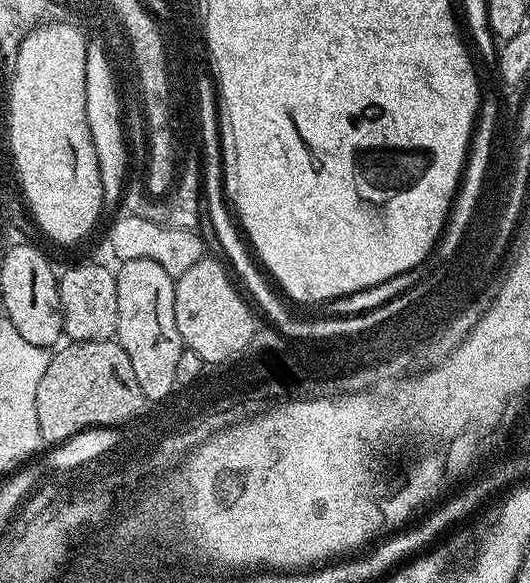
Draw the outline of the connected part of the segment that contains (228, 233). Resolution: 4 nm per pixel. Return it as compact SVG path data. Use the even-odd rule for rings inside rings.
M207 91L207 95L203 95L203 124L201 124L201 129L205 136L205 145L207 146L207 174L202 176L202 194L205 196L205 202L208 205L208 215L212 218L213 226L217 231L217 237L220 238L221 245L224 247L226 262L230 264L233 271L233 266L235 266L236 272L234 271L234 274L236 276L239 274L240 277L247 282L247 287L251 290L252 295L250 295L250 298L252 300L255 298L256 301L259 302L259 305L257 304L258 310L262 312L264 316L270 317L269 315L272 315L275 319L283 319L286 317L287 311L279 304L280 296L276 294L274 290L271 292L270 289L267 288L268 280L264 278L260 268L253 262L252 256L249 254L248 244L241 238L240 228L237 226L236 220L229 210L229 200L225 194L225 143L221 138L221 116L219 113L219 104L212 105L211 103L211 95L211 91ZM247 251L249 256L247 256ZM250 258L253 264L251 264ZM258 270L261 276L259 276Z

